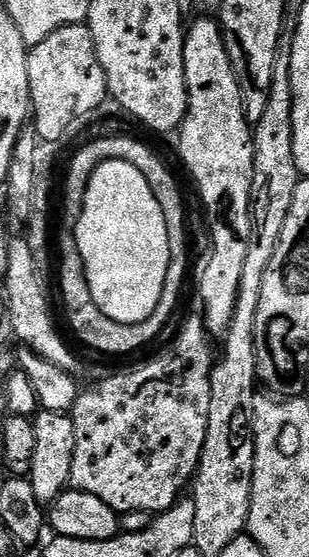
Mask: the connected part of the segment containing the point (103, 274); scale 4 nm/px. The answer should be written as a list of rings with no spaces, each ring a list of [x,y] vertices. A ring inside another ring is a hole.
[[[110,160],[95,168],[83,196],[83,210],[75,234],[96,307],[119,324],[149,319],[161,299],[165,275],[169,271],[169,231],[165,227],[165,215],[161,215],[161,203],[153,195],[145,175],[141,175],[133,163]]]

